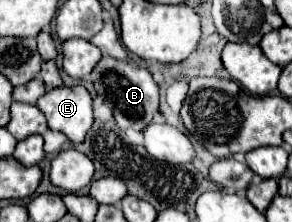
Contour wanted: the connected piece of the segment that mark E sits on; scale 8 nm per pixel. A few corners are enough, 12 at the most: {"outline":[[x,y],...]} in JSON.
{"outline":[[59,86],[37,100],[51,130],[79,144],[93,124],[91,94]]}

